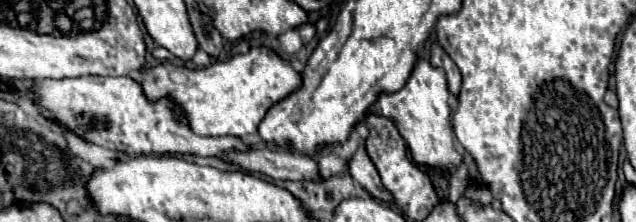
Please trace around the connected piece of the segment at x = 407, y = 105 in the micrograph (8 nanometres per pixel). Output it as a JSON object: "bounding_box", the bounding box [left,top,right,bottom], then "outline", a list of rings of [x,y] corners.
{"bounding_box":[378,57,462,171],"outline":[[[418,57],[406,85],[394,93],[382,93],[378,103],[380,103],[380,113],[390,121],[394,121],[400,135],[406,139],[416,163],[440,167],[444,171],[458,167],[458,163],[462,161],[462,155],[458,155],[452,145],[454,133],[450,123],[448,85],[446,85],[444,71],[430,65],[426,59]]]}

